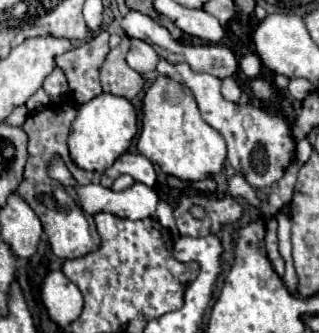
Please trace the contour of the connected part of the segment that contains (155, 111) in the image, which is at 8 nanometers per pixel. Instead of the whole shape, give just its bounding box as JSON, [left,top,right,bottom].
[138,77,226,181]

